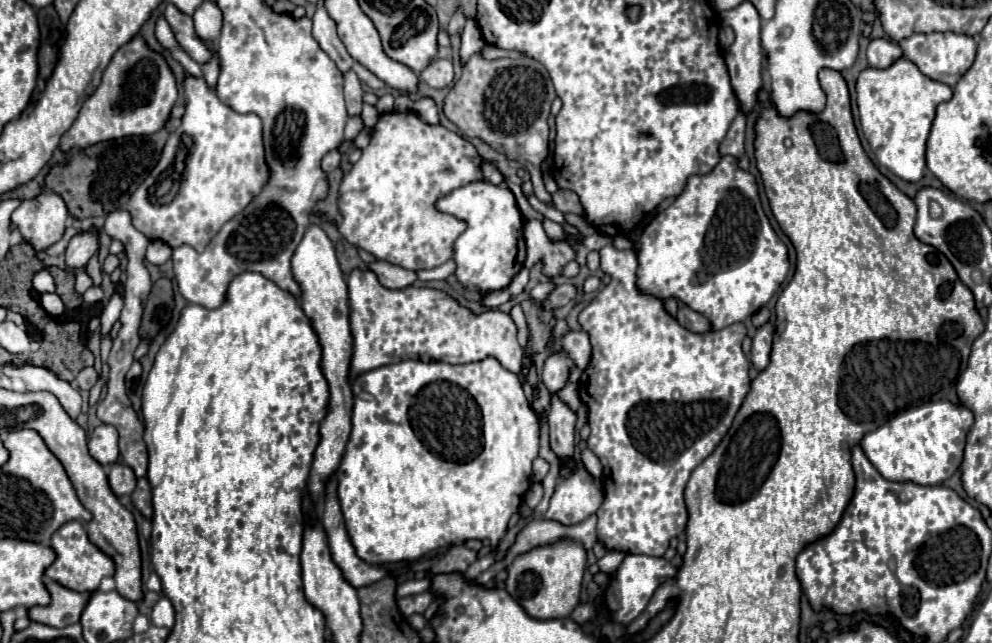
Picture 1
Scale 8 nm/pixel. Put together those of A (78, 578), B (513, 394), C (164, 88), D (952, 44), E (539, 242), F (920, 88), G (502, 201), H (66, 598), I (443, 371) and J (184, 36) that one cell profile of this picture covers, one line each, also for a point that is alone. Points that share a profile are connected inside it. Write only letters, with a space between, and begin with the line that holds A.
A
B I
C
D
E
F
G
H
J

